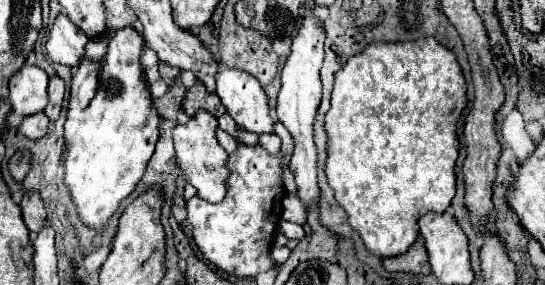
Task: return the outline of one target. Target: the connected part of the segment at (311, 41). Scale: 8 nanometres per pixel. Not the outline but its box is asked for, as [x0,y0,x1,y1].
[276,16,326,206]

